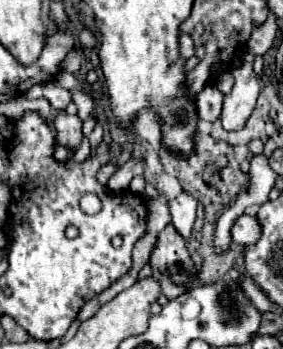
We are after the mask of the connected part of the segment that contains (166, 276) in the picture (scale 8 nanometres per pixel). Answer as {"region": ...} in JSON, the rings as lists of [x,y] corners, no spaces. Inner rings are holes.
{"region":[[[172,224],[160,232],[158,242],[150,254],[150,266],[152,276],[160,282],[160,290],[168,300],[184,294],[198,274],[188,254],[186,240],[182,240]]]}

